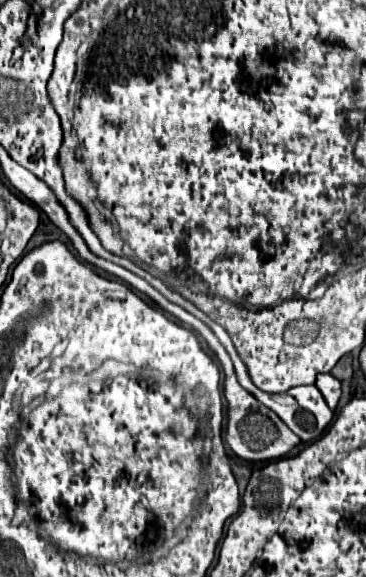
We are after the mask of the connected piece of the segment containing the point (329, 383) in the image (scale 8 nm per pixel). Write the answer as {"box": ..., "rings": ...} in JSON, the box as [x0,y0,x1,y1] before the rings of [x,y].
{"box":[315,374,341,410],"rings":[[[319,374],[315,386],[323,394],[323,398],[331,406],[331,410],[335,410],[335,406],[339,402],[339,396],[341,396],[341,384],[339,384],[339,380],[333,378],[331,374]]]}

